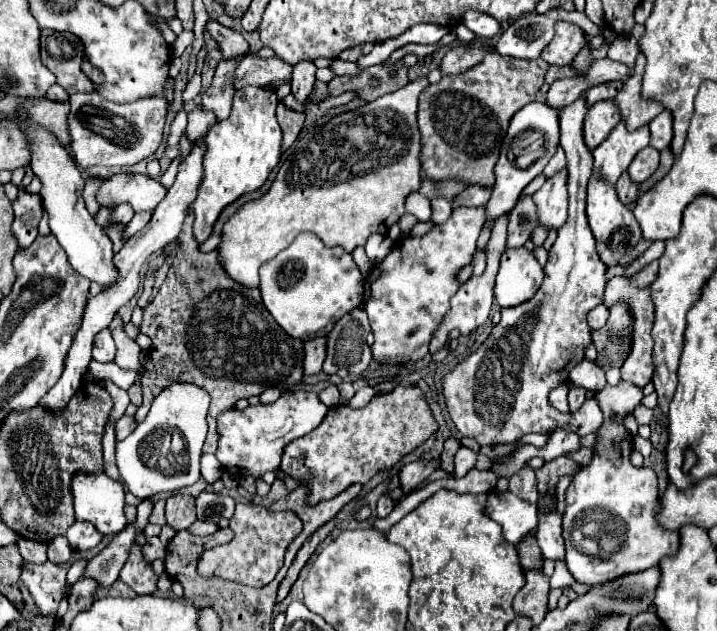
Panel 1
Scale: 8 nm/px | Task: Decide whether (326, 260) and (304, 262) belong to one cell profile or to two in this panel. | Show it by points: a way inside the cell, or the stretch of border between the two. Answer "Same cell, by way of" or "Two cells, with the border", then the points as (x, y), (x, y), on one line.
Same cell, by way of (315, 260)

